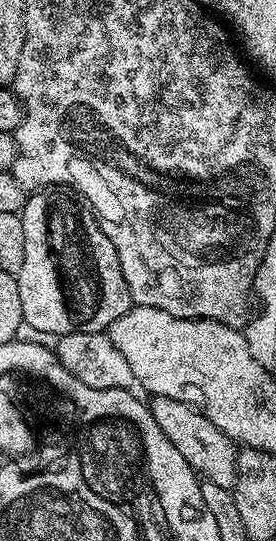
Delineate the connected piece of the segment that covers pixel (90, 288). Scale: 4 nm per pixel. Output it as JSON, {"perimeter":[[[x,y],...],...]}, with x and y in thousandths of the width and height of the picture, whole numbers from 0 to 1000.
{"perimeter":[[[225,348],[112,357],[72,394],[87,414],[87,488],[58,512],[83,597],[152,617],[192,621],[395,612],[399,601],[435,591],[478,560],[420,458],[370,427],[351,401],[264,357]]]}

